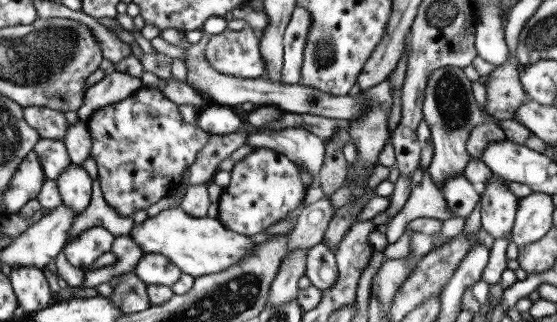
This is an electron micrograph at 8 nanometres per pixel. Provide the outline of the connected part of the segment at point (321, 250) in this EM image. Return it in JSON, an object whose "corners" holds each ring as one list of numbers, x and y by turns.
{"corners":[[322,242,312,245,304,259,304,275,318,290,326,290,338,279,333,251]]}

